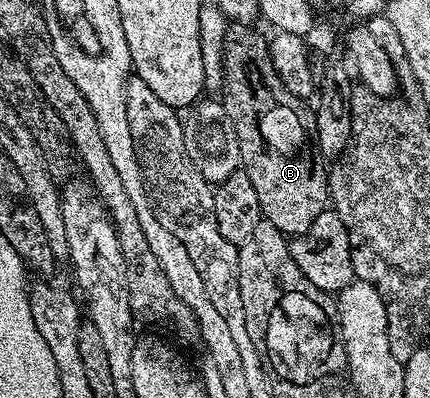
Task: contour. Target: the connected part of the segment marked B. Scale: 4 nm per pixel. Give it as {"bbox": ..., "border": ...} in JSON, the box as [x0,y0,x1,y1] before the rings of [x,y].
{"bbox":[220,22,331,237],"border":[[[231,22],[226,28],[224,53],[222,54],[222,90],[220,102],[236,129],[240,141],[241,170],[252,181],[256,197],[260,197],[262,218],[268,220],[280,233],[287,237],[303,235],[312,229],[312,221],[328,209],[331,202],[327,183],[328,163],[318,152],[315,112],[303,100],[296,98],[282,84],[270,56],[267,36],[257,35],[253,26]]]}

